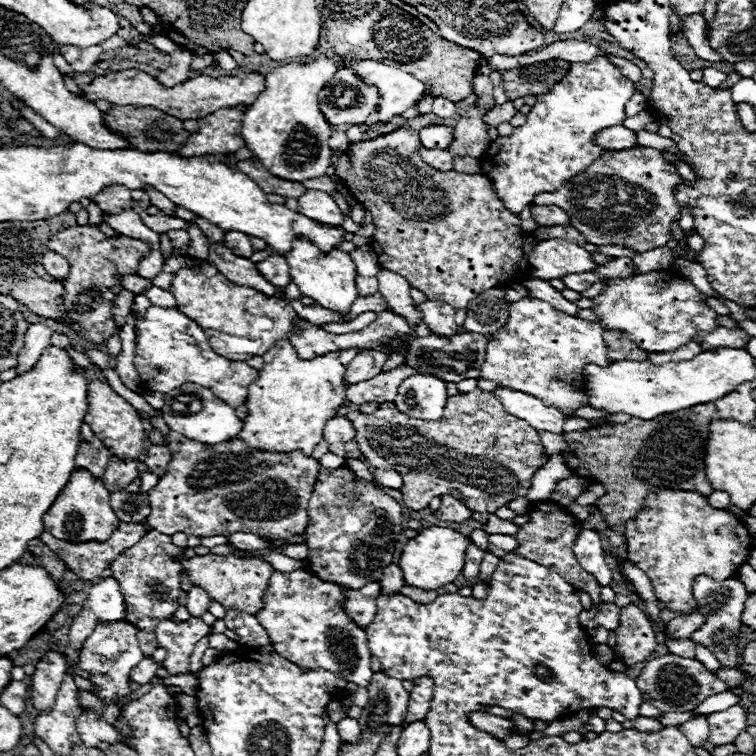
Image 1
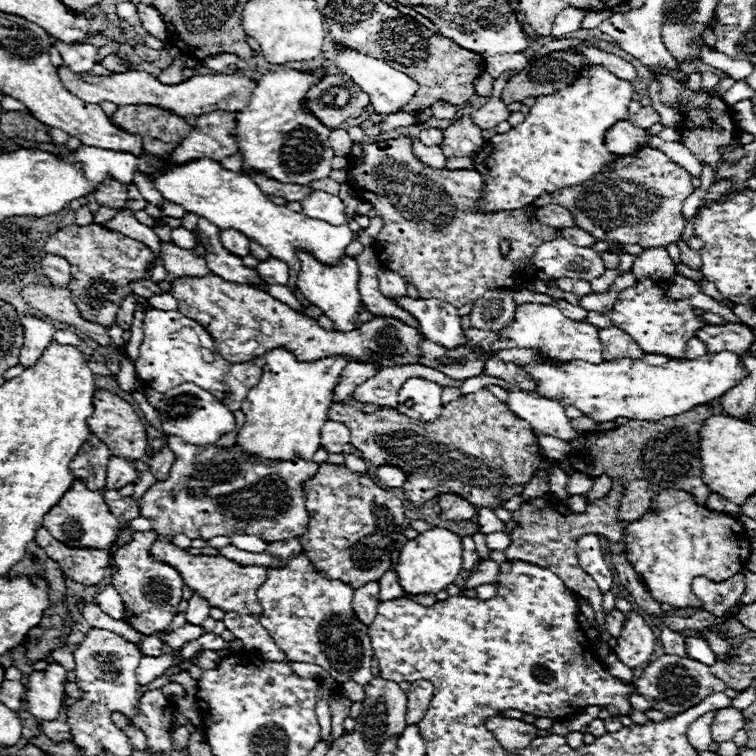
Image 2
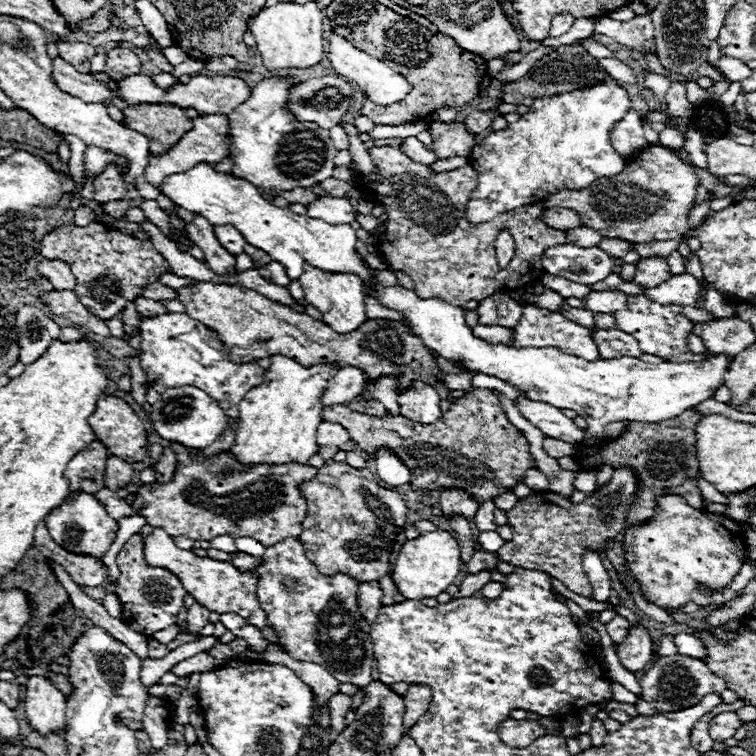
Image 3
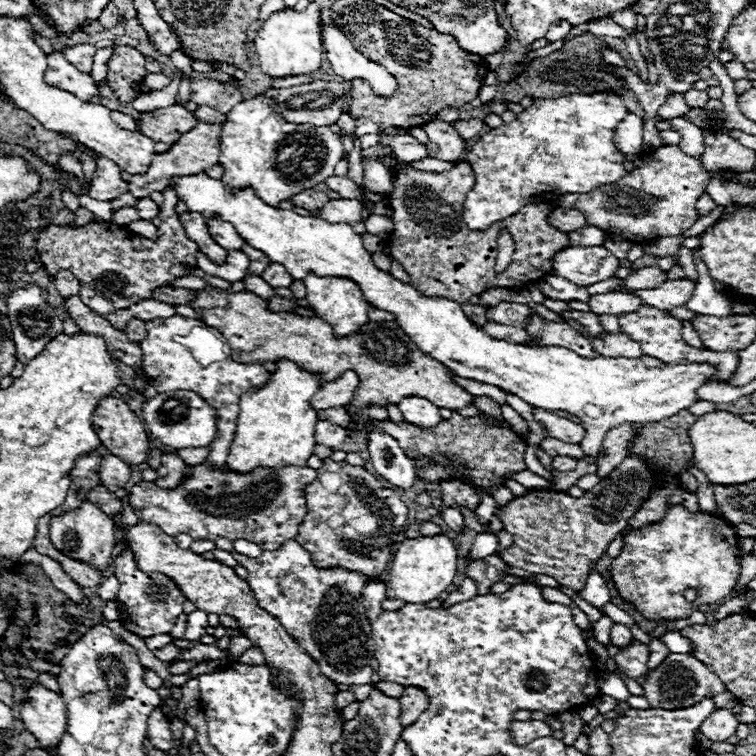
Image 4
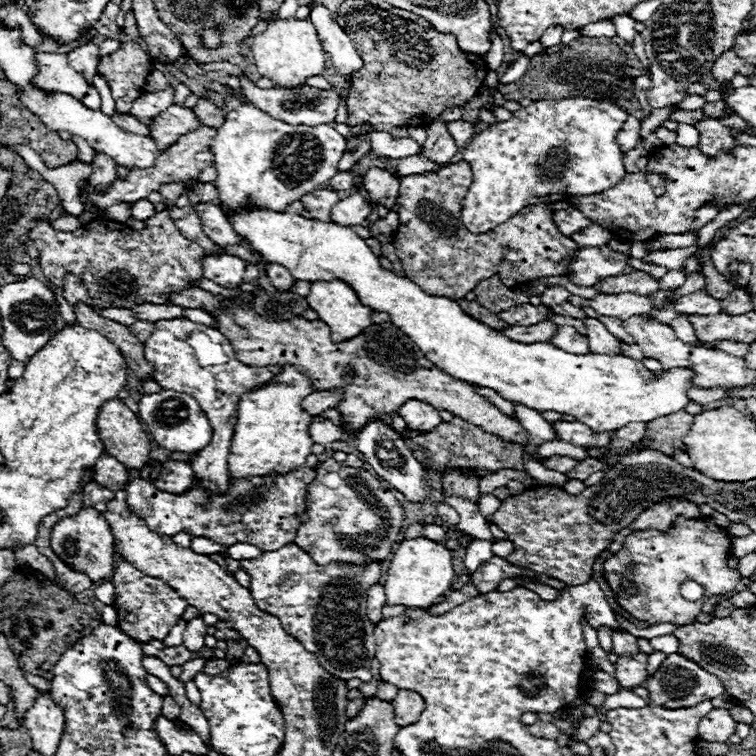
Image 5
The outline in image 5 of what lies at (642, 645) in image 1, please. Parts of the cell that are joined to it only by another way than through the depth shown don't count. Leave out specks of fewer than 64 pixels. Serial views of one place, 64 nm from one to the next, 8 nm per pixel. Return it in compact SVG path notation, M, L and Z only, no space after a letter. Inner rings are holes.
M638 654L638 656L626 656L626 658L618 658L616 666L616 680L624 690L634 690L636 686L642 686L648 680L648 672L646 672L646 662L648 656L646 654Z

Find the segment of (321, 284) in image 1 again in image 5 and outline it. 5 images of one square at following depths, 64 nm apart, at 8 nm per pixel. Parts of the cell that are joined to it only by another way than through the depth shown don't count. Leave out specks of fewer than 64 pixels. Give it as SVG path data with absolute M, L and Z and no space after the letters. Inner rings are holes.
M342 280L312 282L306 300L320 320L330 326L336 344L362 334L372 324L372 310L362 306L356 292Z

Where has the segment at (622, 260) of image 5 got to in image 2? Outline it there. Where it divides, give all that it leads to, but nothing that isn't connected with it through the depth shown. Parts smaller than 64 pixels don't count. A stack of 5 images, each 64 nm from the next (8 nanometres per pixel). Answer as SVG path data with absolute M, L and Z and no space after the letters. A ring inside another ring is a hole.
M564 238L542 244L532 262L538 268L540 280L574 278L592 282L606 272L600 252L592 248L574 246Z

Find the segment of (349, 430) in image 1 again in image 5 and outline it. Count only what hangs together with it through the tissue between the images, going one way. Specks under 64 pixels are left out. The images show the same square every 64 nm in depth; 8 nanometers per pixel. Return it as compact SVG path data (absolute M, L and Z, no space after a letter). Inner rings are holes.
M316 416L316 418L312 418L312 424L308 428L308 434L310 434L310 438L316 444L330 444L330 442L336 442L336 440L342 438L342 428L336 426L328 418Z

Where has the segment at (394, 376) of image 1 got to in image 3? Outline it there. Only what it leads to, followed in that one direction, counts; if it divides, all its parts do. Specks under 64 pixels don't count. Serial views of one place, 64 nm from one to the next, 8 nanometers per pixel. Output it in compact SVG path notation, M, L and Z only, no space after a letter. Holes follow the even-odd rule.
M442 372L442 380L444 380L452 390L470 392L470 388L472 388L472 376L470 376L470 374L444 374L444 372ZM386 376L380 378L376 382L368 382L360 394L360 398L364 400L378 400L386 406L388 412L392 412L392 416L400 414L400 408L394 406L394 396L396 396L396 388L394 388L394 378Z

